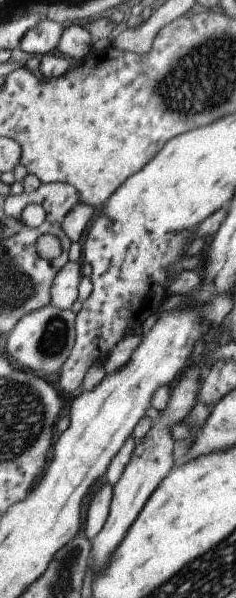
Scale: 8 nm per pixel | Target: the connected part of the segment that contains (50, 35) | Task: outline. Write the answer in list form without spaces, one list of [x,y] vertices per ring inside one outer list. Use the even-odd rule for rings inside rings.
[[[56,20],[41,21],[25,35],[19,48],[36,57],[46,55],[45,53],[50,53],[54,47],[59,47],[63,29],[64,26]]]

